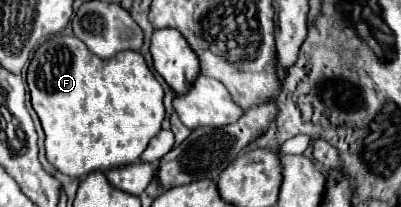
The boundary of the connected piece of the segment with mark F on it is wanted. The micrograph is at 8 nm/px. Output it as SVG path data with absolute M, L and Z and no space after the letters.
M55 35L33 55L27 71L27 83L31 89L33 109L37 111L45 131L47 161L65 175L81 177L93 171L109 171L133 163L147 149L149 139L161 131L165 117L163 89L149 71L143 55L137 51L121 51L111 59L101 59L77 37Z

